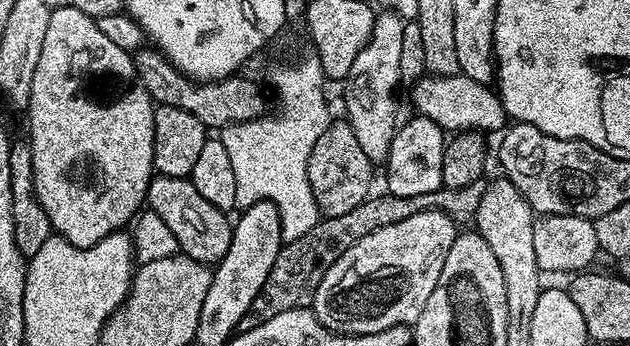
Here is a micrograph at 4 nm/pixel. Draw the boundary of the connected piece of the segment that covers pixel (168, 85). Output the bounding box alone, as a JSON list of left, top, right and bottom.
[133,46,267,130]

